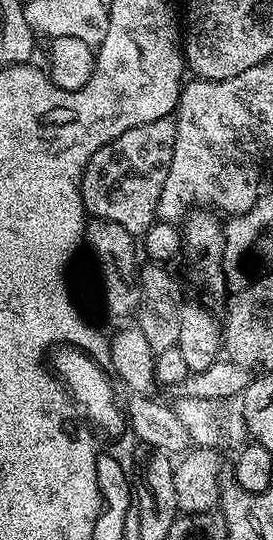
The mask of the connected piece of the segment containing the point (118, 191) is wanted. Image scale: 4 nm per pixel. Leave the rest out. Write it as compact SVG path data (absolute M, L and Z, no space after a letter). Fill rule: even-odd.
M172 117L151 120L151 124L139 124L111 140L99 152L89 156L89 162L81 171L81 199L86 211L94 219L119 224L134 236L144 235L157 218L157 205L160 193L167 181L168 168L171 167L172 153L175 152L176 121Z

